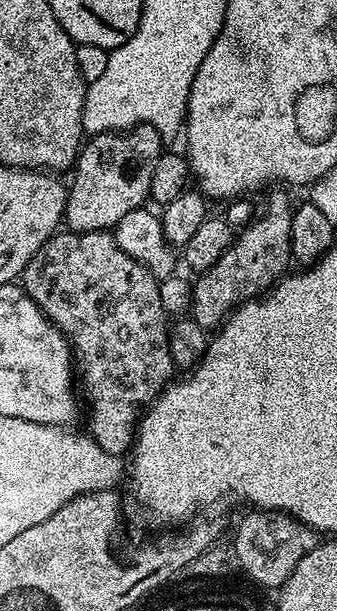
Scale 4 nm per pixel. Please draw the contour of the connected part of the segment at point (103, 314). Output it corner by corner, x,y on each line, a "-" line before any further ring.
60,230
41,246
41,250
37,250
37,254
33,254
33,258
25,266
21,277
21,287
27,291
29,298
33,298
33,302
37,302
37,306
47,315
47,319
53,321
60,330
63,331
67,338
68,344
71,345
74,363
77,365
77,380
87,391
87,396
91,401
85,404
85,420
87,416
87,428
92,440
97,442
97,446
101,446
101,450
105,450
114,456
123,456
132,451
137,435
137,425
145,411
145,409
154,402
154,400
163,393
164,388
172,383
173,375
171,371
177,368
175,359
171,357
171,338
169,335
169,314
161,306
161,294
159,293
159,281
153,278
153,274
147,269
146,264
137,262
133,258
129,258
129,254
125,254
121,250
121,246
117,246
114,235
110,231
106,232
72,232
70,230

